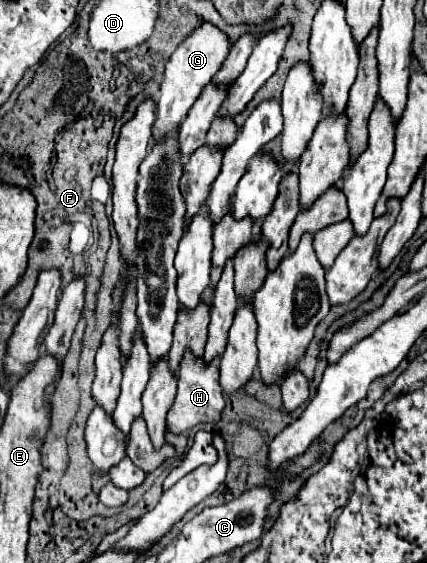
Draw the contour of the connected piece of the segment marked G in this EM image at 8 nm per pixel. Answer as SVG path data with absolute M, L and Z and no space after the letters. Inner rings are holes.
M202 24L200 28L196 28L196 32L192 32L192 36L188 36L176 48L176 52L172 54L172 58L166 64L164 80L160 84L160 94L158 94L158 104L156 104L156 120L152 124L154 142L164 140L166 136L170 136L178 130L180 122L186 118L188 110L198 100L198 96L202 94L208 80L212 80L212 76L220 70L222 62L228 56L228 50L230 50L228 36L212 24Z

